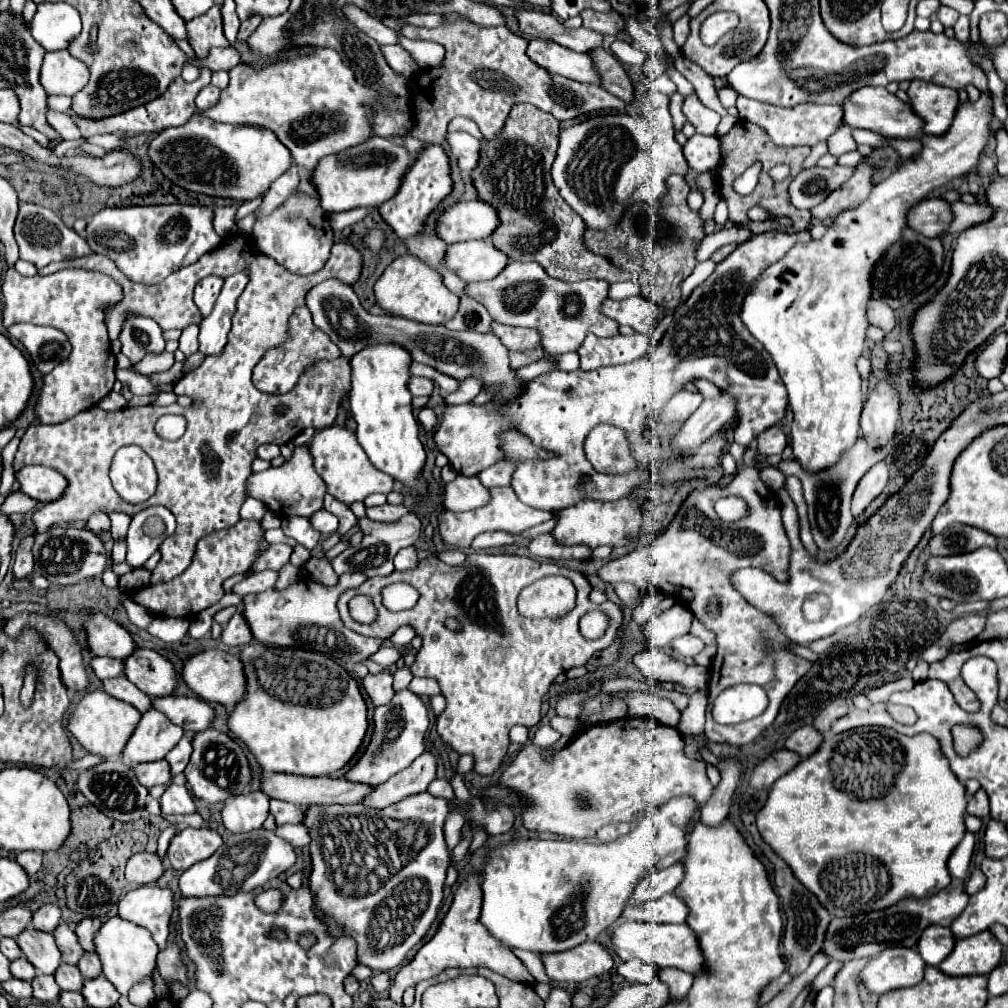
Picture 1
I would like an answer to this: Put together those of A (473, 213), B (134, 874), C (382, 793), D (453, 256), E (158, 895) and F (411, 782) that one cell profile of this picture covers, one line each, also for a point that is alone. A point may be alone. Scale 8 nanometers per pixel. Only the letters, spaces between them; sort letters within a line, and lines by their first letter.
A
B
C F
D
E

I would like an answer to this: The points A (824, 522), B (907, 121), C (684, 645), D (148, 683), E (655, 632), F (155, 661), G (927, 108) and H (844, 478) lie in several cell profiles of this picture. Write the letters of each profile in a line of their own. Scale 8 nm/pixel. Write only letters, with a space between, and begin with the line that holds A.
A H
B
C
D F
E
G

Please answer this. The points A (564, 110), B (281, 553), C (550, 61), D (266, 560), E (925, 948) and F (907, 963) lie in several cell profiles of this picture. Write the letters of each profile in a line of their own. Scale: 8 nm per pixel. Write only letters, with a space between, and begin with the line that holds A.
A
B D
C
E
F

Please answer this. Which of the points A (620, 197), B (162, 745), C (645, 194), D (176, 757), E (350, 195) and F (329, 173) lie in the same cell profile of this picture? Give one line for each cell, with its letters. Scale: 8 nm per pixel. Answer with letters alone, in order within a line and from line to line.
A C
B
D
E F

